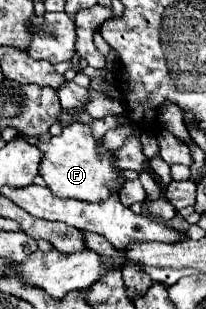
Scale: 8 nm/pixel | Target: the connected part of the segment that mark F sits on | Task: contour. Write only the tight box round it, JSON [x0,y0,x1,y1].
[37,122,125,202]

